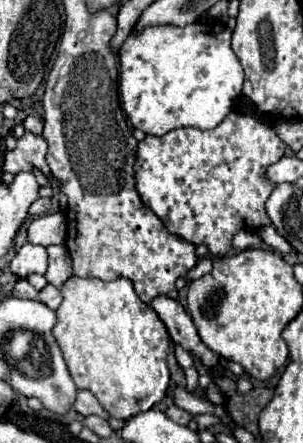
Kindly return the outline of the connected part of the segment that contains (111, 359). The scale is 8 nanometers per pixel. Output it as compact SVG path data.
M71 276L61 294L63 302L57 308L53 336L75 386L89 390L113 418L121 420L151 410L161 402L169 388L167 356L171 336L157 312L133 292L133 282L125 278L103 282Z

